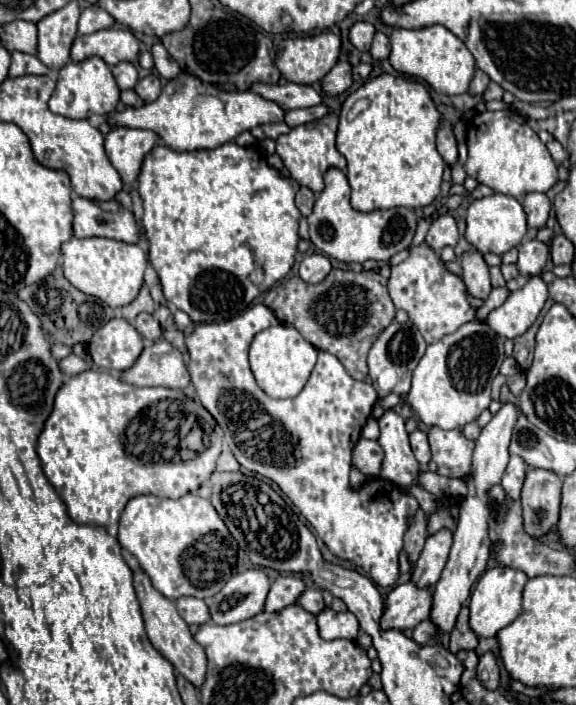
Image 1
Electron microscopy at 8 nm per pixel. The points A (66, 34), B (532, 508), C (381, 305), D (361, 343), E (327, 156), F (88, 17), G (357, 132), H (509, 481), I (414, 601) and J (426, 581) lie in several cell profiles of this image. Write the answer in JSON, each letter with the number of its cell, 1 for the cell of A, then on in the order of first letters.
{"A":1,"B":2,"C":3,"D":3,"E":4,"F":5,"G":6,"H":7,"I":8,"J":9}

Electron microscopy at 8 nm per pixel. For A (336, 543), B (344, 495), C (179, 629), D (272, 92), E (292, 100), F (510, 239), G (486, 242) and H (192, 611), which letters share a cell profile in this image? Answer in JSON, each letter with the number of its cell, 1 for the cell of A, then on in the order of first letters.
{"A":1,"B":1,"C":2,"D":3,"E":3,"F":4,"G":4,"H":5}

